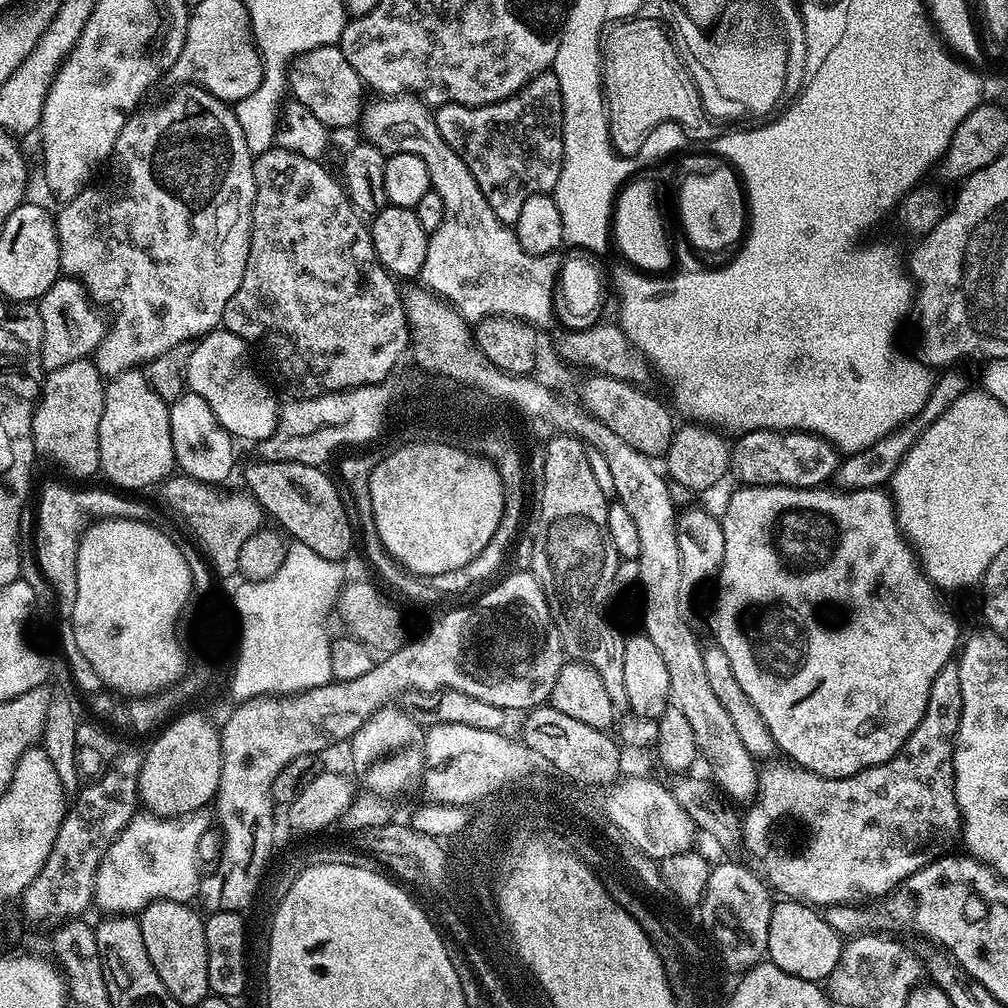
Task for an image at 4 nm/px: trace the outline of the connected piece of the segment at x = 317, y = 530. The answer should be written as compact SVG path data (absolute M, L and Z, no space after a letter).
M255 458L244 470L247 491L293 540L331 561L343 561L350 550L352 526L340 494L321 467Z

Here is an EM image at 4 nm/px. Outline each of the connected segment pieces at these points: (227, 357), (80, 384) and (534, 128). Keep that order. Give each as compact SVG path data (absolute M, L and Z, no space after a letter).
M213 330L195 341L188 359L187 387L202 398L206 398L214 418L234 438L259 442L270 438L280 418L281 401L276 401L268 384L252 369L248 361L250 346L238 334Z
M91 359L51 369L42 384L40 402L32 419L32 441L41 457L53 460L72 476L100 472L98 426L102 426L105 377Z
M552 71L536 76L502 102L477 108L442 104L435 109L436 125L454 154L474 174L478 190L503 224L515 226L526 198L555 189L564 165L562 86Z

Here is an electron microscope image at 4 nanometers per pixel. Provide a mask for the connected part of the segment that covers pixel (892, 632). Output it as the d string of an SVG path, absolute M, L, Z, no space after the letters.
M740 486L737 489L724 508L724 516L719 517L724 535L724 557L714 580L716 609L712 612L712 624L716 627L715 643L726 654L726 658L730 658L730 666L734 666L734 678L738 678L738 686L746 690L746 698L750 698L750 702L754 702L754 710L762 714L762 722L766 722L776 748L784 751L788 755L785 757L791 763L835 780L885 764L900 751L918 722L922 722L928 709L930 686L934 686L938 670L953 663L957 655L958 645L962 640L961 621L948 608L936 585L924 575L924 569L920 567L912 545L908 543L904 533L900 531L900 523L896 521L893 497L884 488L867 488L853 492L837 490L832 486Z

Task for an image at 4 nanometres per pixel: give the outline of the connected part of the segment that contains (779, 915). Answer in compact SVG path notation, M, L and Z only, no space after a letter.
M787 898L773 903L766 956L771 963L786 970L786 974L817 982L827 981L834 966L838 966L841 947L841 936L824 921L815 907Z

